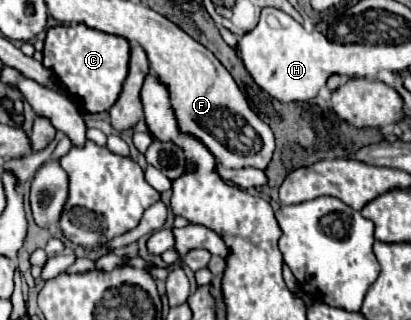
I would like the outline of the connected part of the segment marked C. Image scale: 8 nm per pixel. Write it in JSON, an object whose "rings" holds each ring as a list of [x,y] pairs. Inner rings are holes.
{"rings":[[[58,25],[48,29],[44,43],[42,65],[58,77],[58,83],[72,97],[82,99],[80,113],[102,113],[108,111],[128,73],[130,45],[118,35],[106,35],[86,25]]]}

